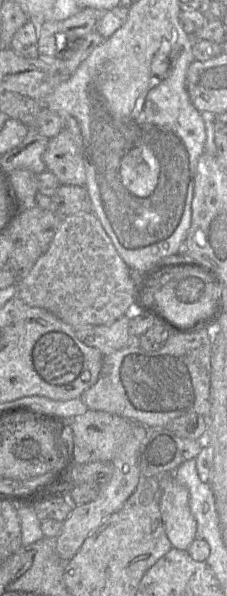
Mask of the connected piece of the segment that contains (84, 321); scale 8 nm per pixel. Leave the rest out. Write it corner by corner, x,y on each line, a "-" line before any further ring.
93,212
62,217
46,252
16,285
22,301
50,311
72,328
106,325
131,314
135,286
130,268

